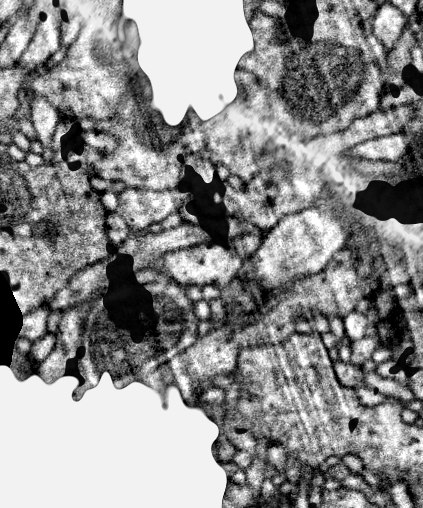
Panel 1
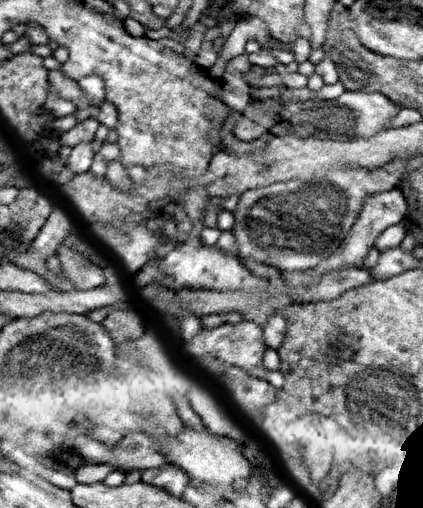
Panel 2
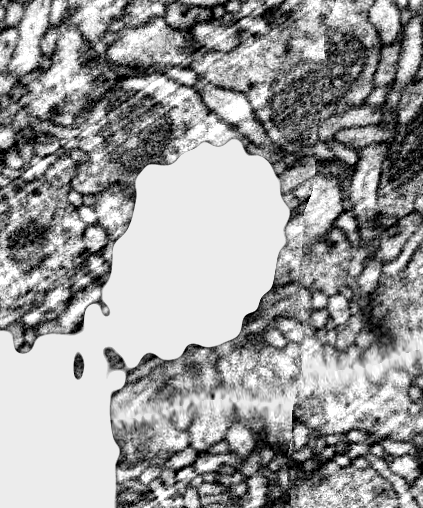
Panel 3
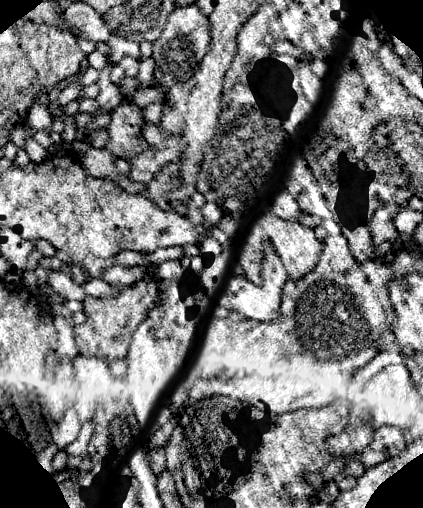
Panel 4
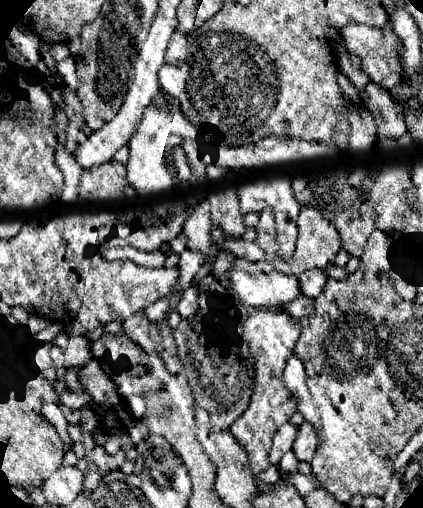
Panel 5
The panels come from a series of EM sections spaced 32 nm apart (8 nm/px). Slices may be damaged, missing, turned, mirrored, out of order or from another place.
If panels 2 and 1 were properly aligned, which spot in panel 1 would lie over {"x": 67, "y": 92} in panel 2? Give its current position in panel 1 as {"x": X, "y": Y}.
{"x": 390, "y": 384}

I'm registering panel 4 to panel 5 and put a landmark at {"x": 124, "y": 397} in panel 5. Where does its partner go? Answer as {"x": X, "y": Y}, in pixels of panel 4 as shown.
{"x": 144, "y": 119}

